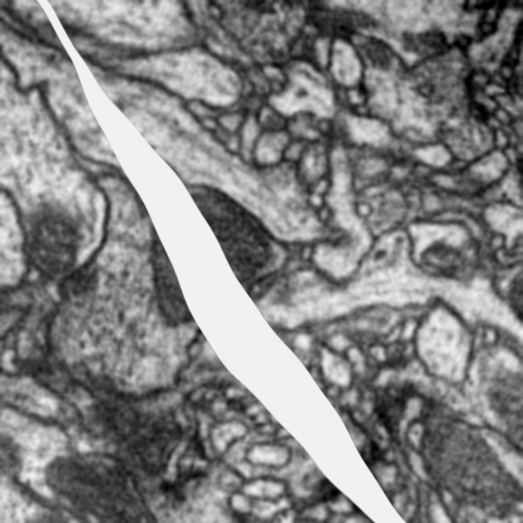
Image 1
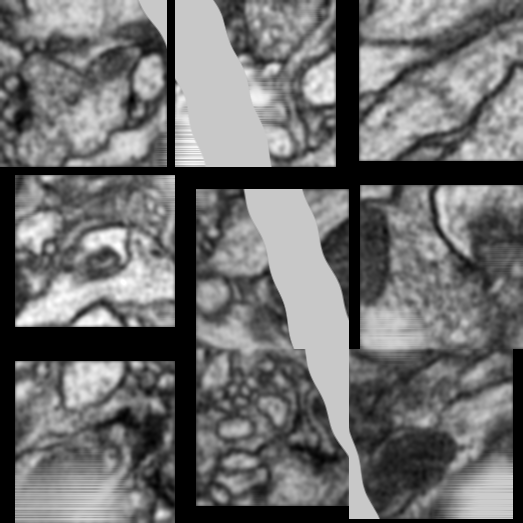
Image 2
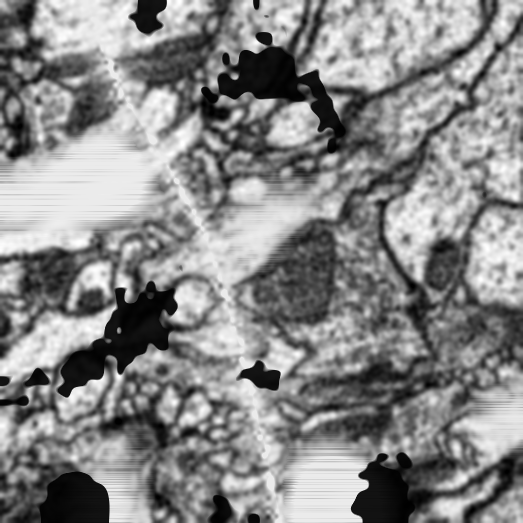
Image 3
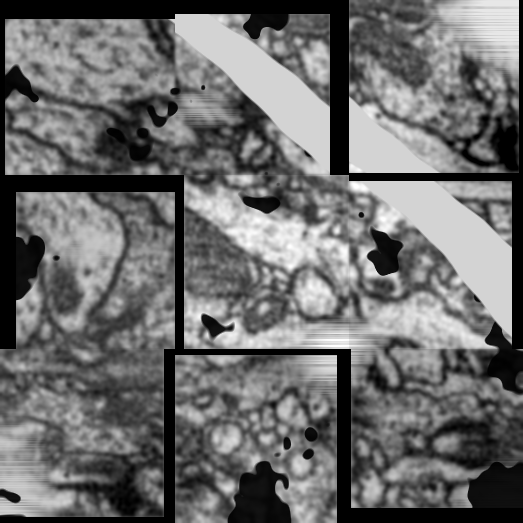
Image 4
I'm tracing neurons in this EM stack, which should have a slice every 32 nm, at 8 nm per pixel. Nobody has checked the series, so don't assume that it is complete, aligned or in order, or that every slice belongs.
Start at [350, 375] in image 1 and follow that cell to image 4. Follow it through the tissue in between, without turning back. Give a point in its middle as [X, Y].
[291, 410]

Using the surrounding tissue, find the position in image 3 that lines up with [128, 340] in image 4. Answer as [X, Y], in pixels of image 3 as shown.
[387, 326]

